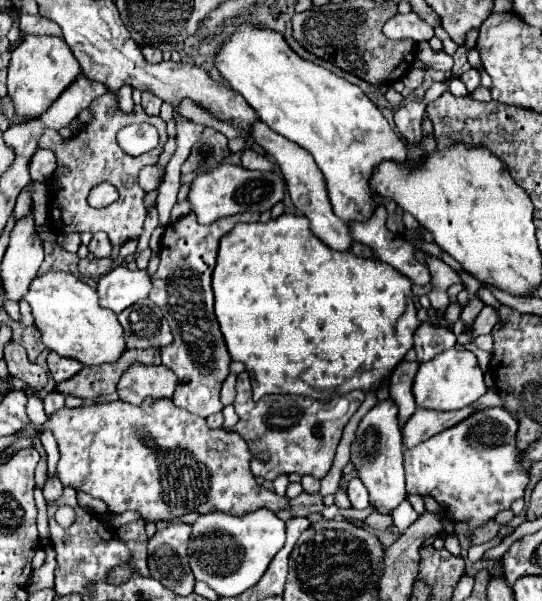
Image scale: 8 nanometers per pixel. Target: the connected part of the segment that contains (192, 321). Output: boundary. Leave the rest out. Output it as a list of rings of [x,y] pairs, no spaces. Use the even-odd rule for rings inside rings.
[[[191,212],[167,224],[165,234],[161,238],[161,250],[159,250],[161,260],[155,276],[151,278],[153,288],[149,292],[149,300],[153,300],[161,308],[175,336],[175,342],[161,350],[161,362],[163,366],[171,368],[179,378],[173,404],[203,418],[223,410],[223,404],[219,402],[219,388],[229,374],[229,362],[231,362],[223,334],[213,314],[211,272],[215,268],[217,246],[221,236],[231,232],[237,222],[255,222],[255,220],[259,220],[257,212],[253,214],[245,212],[203,226],[195,220],[195,214]]]

